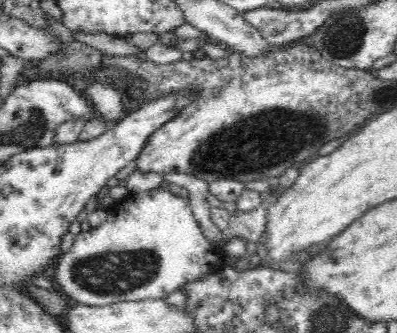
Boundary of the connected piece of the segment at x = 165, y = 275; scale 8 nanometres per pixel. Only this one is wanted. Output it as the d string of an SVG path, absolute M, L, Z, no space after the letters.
M153 188L141 195L128 195L118 202L117 212L103 217L98 224L87 225L75 237L69 253L61 253L50 266L53 281L63 289L71 304L103 307L122 301L166 298L188 282L216 273L228 264L221 247L203 235L194 217L190 199L172 193L169 188Z

